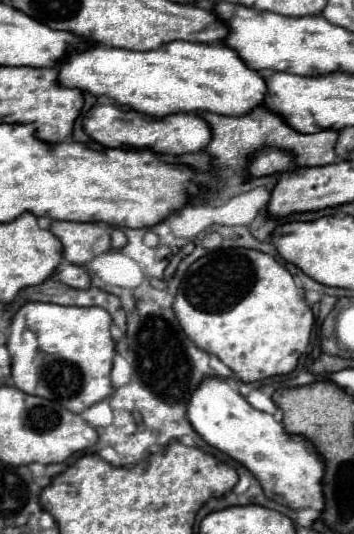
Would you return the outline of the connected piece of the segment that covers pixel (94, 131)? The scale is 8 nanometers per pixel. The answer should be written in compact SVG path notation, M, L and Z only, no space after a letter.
M94 105L86 117L82 119L82 127L90 139L104 147L134 147L134 149L150 149L154 153L166 155L184 155L202 151L210 143L210 127L202 117L194 113L174 113L162 119L154 119L142 115L132 109L120 109L116 105Z

